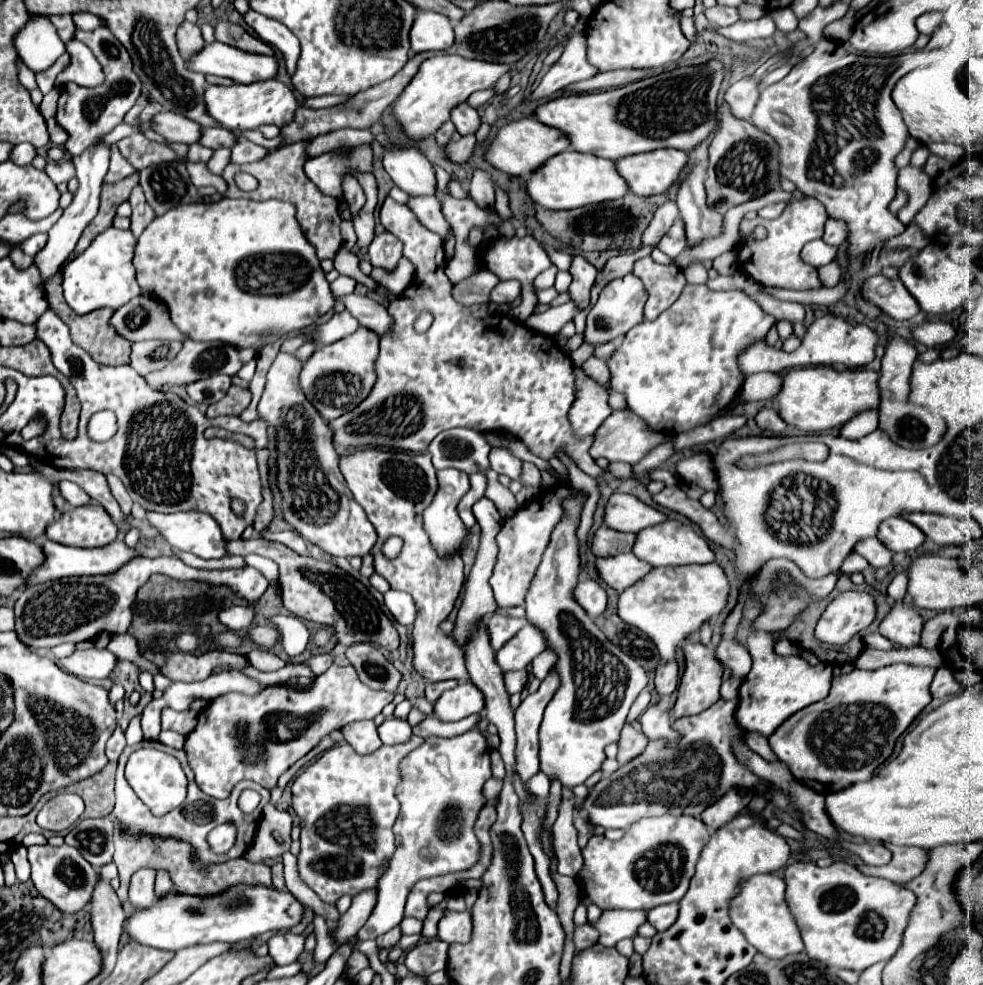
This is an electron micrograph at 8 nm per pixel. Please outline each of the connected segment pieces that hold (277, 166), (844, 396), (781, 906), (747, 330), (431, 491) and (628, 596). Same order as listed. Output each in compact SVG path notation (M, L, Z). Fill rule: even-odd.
M294 142L294 144L286 144L284 148L276 148L272 150L266 158L262 158L256 164L228 164L222 172L222 178L228 184L228 190L222 194L222 198L248 198L248 200L286 200L290 204L296 206L296 220L302 226L302 232L306 236L306 240L316 248L316 256L320 260L324 258L334 258L334 254L338 252L340 244L342 244L342 236L340 236L340 216L338 216L338 200L330 198L326 194L322 194L312 182L308 182L302 166L306 162L306 154L304 154L306 142ZM238 172L248 172L258 180L258 188L254 192L242 192L238 190L236 182L234 182L234 174Z
M812 366L812 368L792 368L782 374L782 388L772 398L776 412L780 418L800 428L802 432L826 432L840 428L856 410L864 410L864 406L878 406L878 390L876 390L878 372L872 370L844 370L838 372L828 366Z
M754 874L740 882L740 892L730 900L730 920L744 932L746 940L768 958L784 958L788 954L802 952L800 930L784 900L786 884L776 874Z
M686 284L678 300L662 312L656 320L634 326L608 360L614 390L626 396L626 402L634 414L646 420L654 430L666 434L690 432L698 426L710 424L722 412L732 414L736 406L744 406L740 392L744 386L744 374L738 370L736 356L756 338L766 336L774 318L764 314L762 308L752 302L744 292L716 292L704 284Z
M356 450L354 454L342 456L340 470L348 482L350 492L356 502L364 508L368 520L376 528L378 542L370 550L374 556L374 570L388 580L394 590L404 590L414 598L418 608L414 630L412 630L412 652L414 652L414 670L428 682L440 682L454 678L458 682L468 682L468 670L456 642L438 632L438 624L452 612L454 602L462 590L464 572L460 556L450 560L440 560L432 550L428 536L422 530L422 510L432 502L436 494L436 470L426 454L412 454L404 450ZM388 536L400 536L404 540L402 554L396 560L382 556L380 548Z
M694 564L694 566L664 566L652 568L644 578L632 584L618 596L618 616L640 628L656 644L662 662L674 660L676 646L698 632L702 622L720 614L728 598L728 580L724 570L716 564Z

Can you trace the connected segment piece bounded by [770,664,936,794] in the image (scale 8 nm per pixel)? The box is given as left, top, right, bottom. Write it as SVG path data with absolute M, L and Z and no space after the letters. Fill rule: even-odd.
M892 664L878 670L854 668L848 674L838 674L832 678L830 694L824 700L802 708L776 728L776 732L770 736L770 748L778 756L778 760L788 764L792 776L798 782L822 794L842 790L854 782L870 780L874 770L892 754L898 736L912 724L912 720L924 710L924 706L930 704L930 682L934 678L934 672L936 670L932 668Z

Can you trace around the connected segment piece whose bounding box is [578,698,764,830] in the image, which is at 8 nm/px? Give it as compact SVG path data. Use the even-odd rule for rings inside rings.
M720 698L710 708L696 716L678 718L672 726L682 734L682 740L676 748L664 748L664 742L650 742L646 750L640 754L640 758L634 758L634 762L628 762L620 766L614 774L604 776L584 798L584 802L578 808L578 814L586 818L592 826L602 828L620 828L626 830L634 822L646 816L662 816L662 814L692 814L700 816L712 802L716 802L722 794L726 794L730 788L746 788L752 790L758 782L764 782L758 778L750 768L738 762L738 758L732 752L734 740L742 734L736 726L736 700L724 700Z

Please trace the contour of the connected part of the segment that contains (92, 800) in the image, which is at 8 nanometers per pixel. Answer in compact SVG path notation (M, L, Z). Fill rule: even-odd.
M108 762L104 770L100 770L96 776L82 780L78 784L72 784L72 792L78 794L86 802L86 816L98 818L108 816L114 808L114 772L116 762Z

